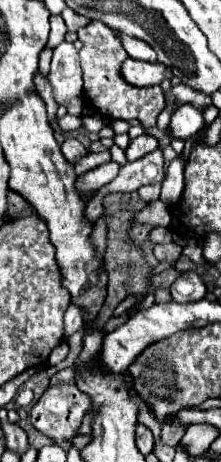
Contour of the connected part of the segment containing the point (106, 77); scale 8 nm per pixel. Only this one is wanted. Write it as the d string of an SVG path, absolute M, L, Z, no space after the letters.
M94 20L78 30L78 38L84 44L84 48L80 50L80 66L86 100L108 120L136 118L144 126L144 130L156 126L156 118L164 110L164 92L160 86L138 88L124 82L124 78L120 76L120 64L128 58L128 54L122 48L120 40L114 36L114 32L106 24Z

